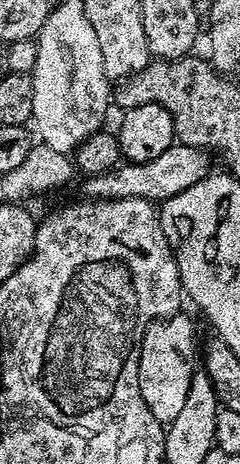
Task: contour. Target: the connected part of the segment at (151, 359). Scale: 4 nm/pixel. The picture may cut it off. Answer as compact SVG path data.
M185 314L157 321L147 328L138 349L138 385L148 410L152 410L163 426L176 418L176 414L180 414L195 371L194 324Z

